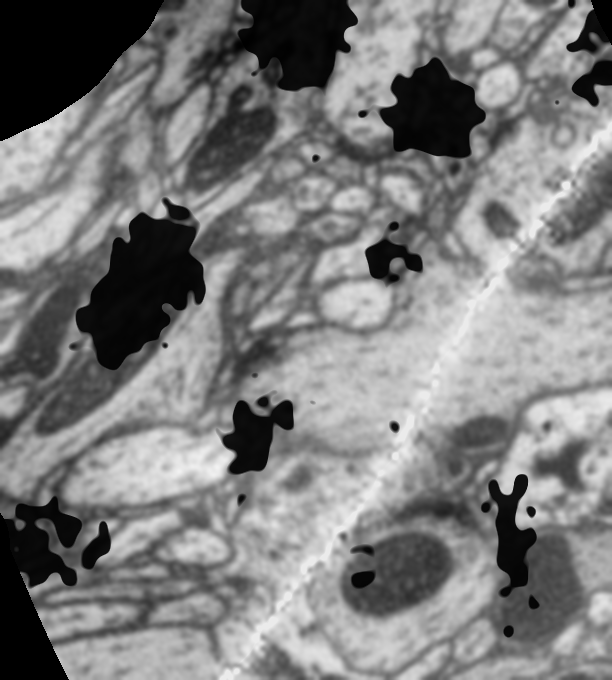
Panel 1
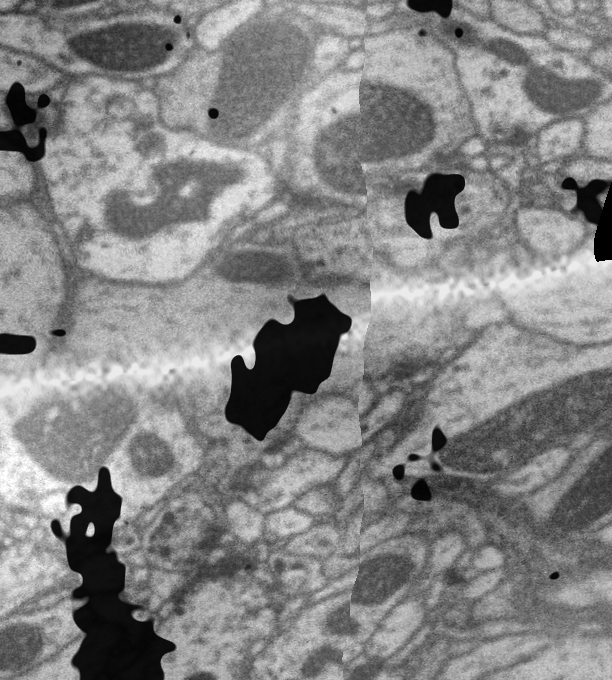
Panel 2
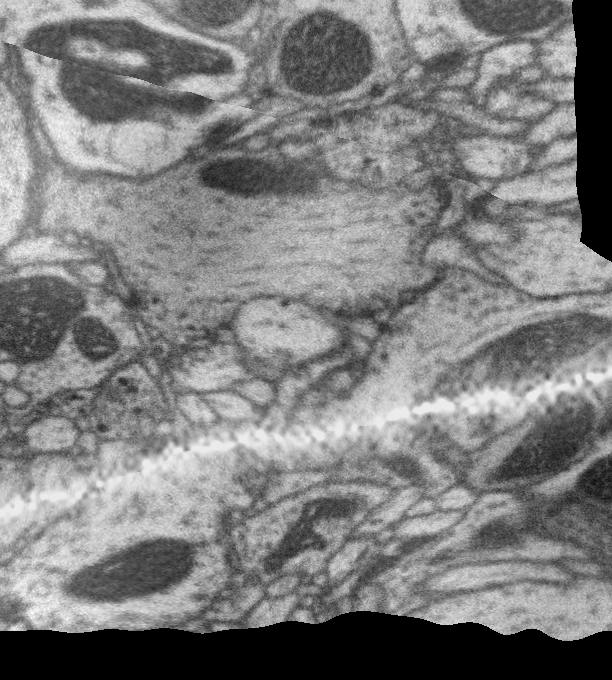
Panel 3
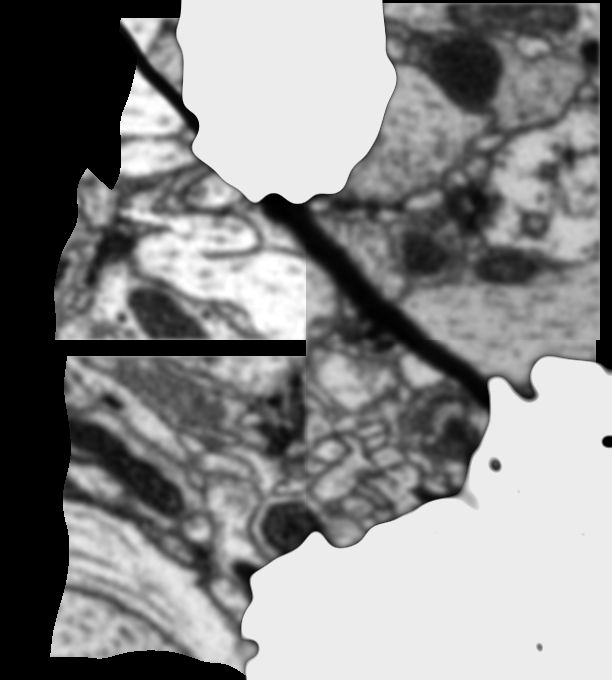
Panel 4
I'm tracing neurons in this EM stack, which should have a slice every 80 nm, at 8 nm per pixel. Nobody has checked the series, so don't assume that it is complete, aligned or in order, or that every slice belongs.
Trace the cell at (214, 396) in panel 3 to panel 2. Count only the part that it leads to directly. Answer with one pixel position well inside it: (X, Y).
(287, 523)

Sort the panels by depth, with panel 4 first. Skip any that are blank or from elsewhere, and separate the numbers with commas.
4, 1, 2, 3

